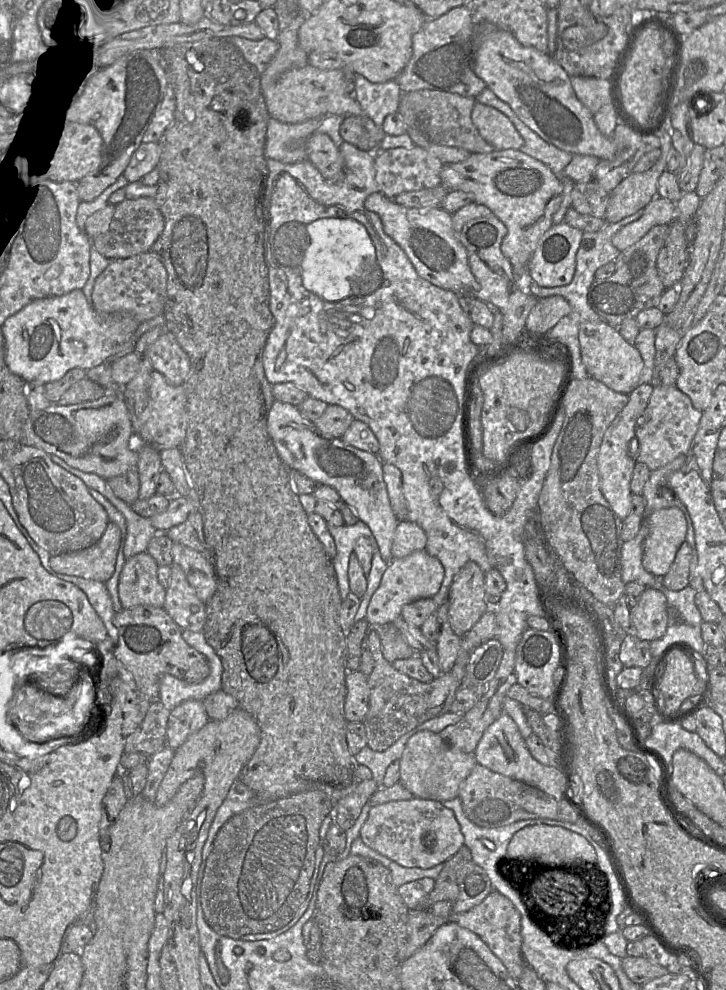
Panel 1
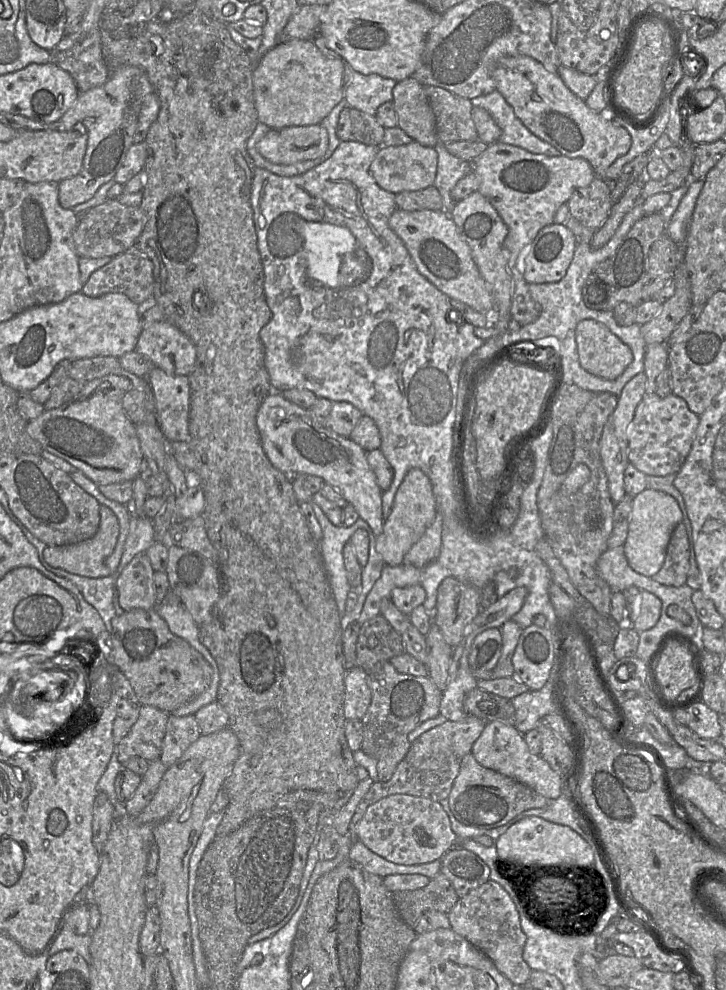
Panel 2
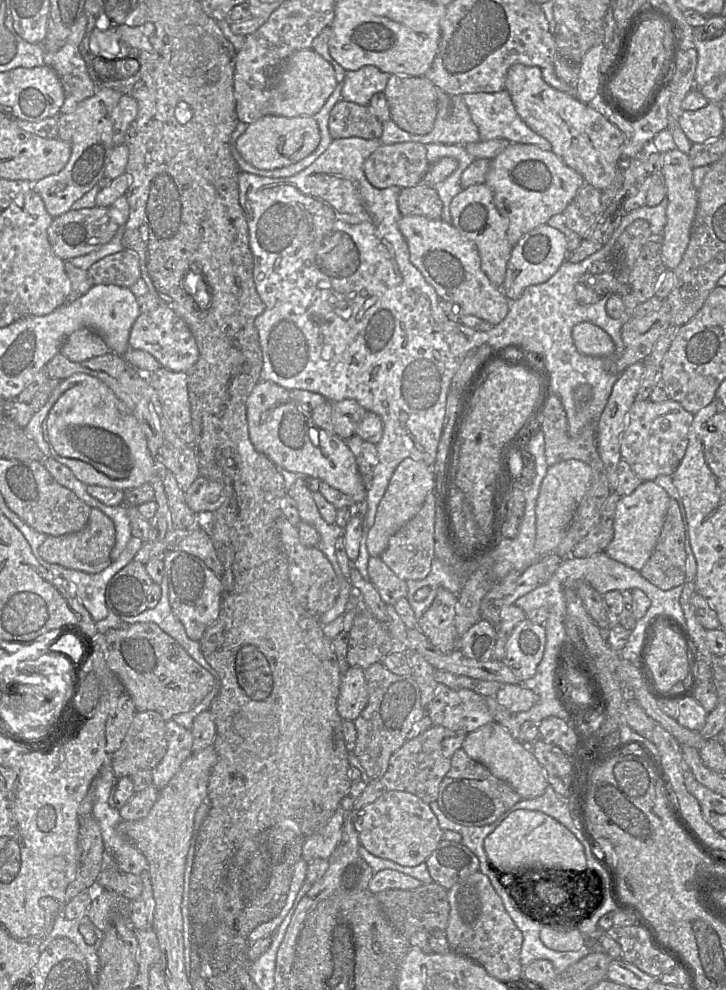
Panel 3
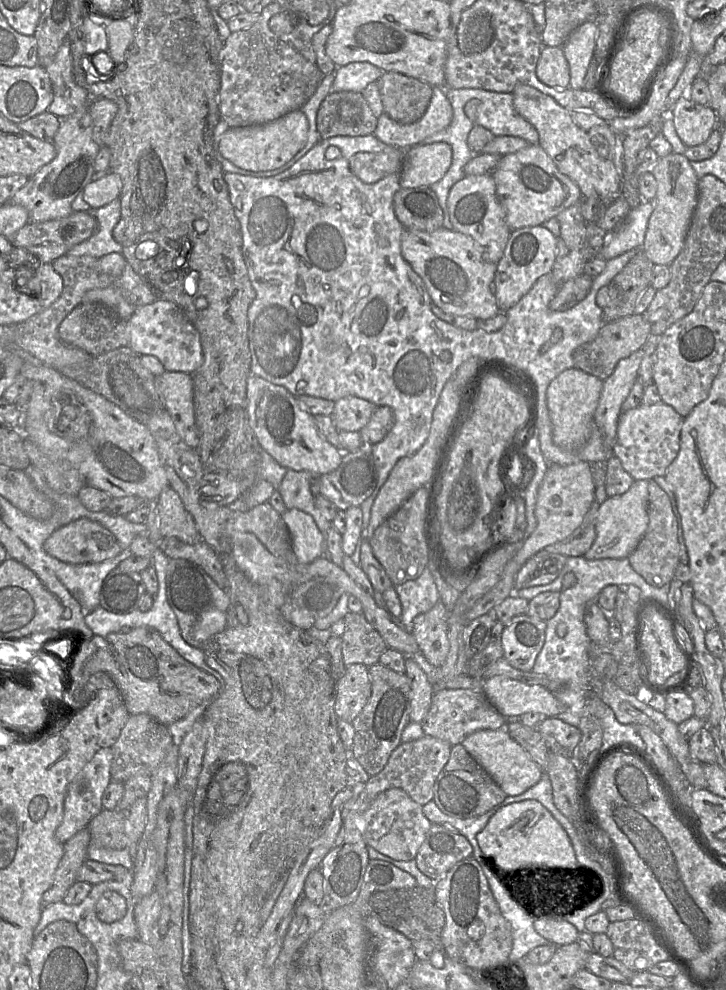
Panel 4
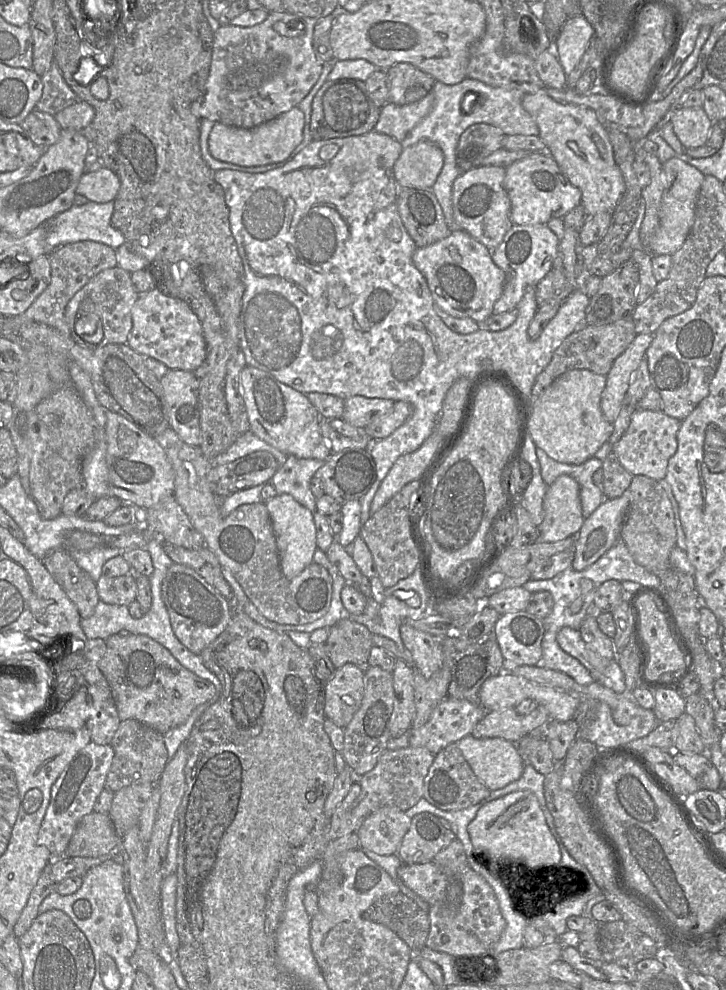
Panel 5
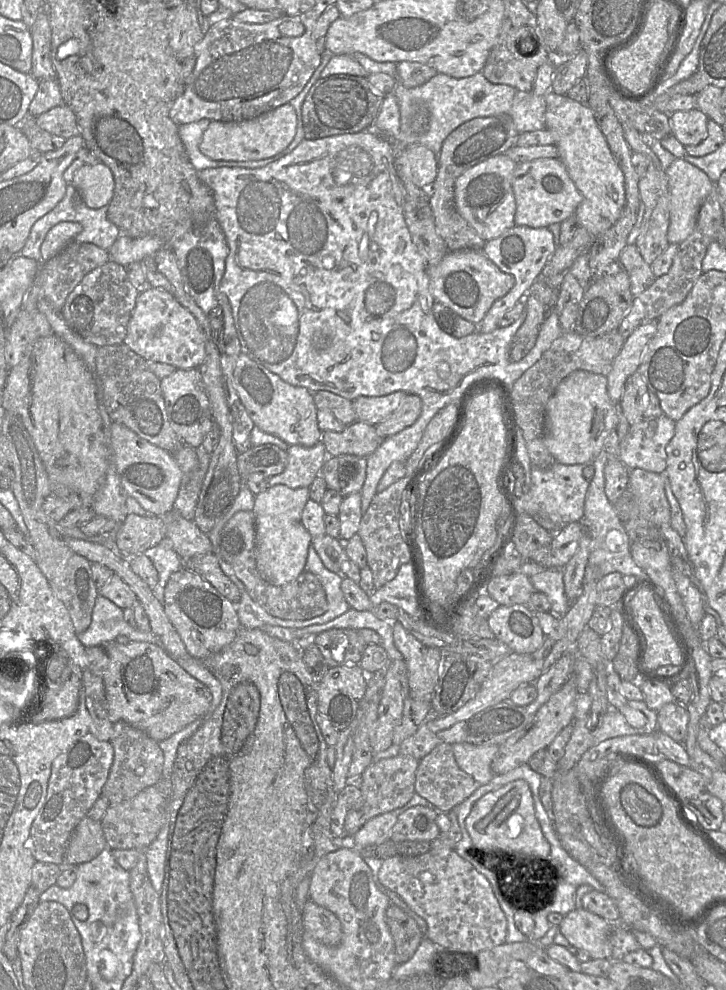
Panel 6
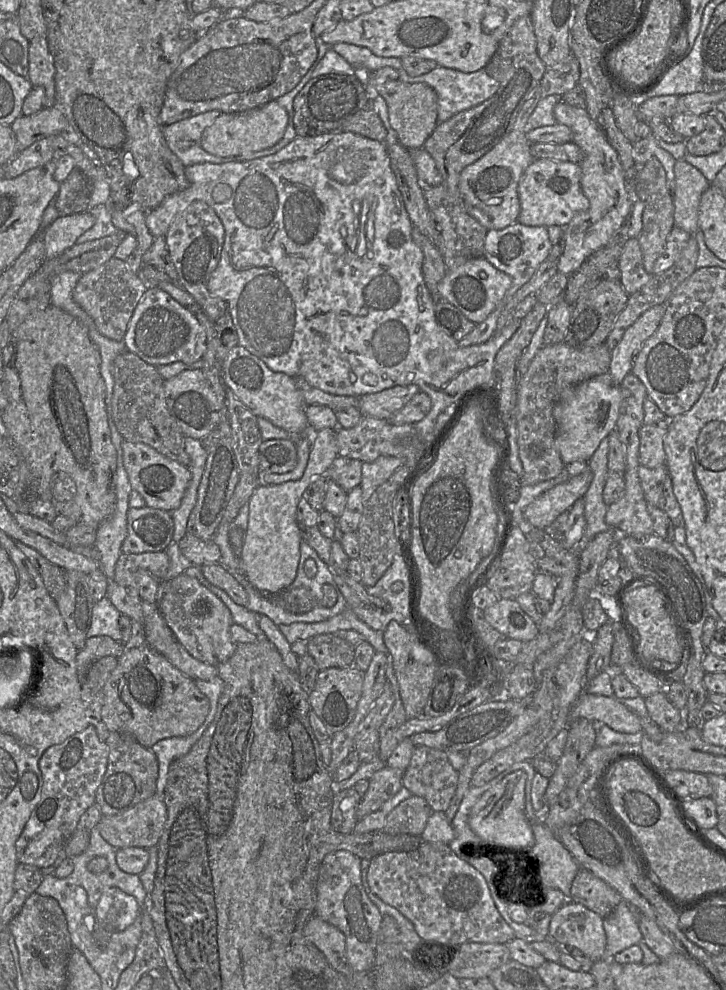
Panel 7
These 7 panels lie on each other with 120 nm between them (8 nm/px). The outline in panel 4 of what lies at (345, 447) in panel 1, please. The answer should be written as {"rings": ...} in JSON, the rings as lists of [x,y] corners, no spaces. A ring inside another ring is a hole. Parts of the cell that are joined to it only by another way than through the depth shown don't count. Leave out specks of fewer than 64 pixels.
{"rings":[[[251,374],[247,380],[247,412],[259,444],[281,466],[323,475],[340,465],[343,452],[321,436],[314,416],[285,387]]]}

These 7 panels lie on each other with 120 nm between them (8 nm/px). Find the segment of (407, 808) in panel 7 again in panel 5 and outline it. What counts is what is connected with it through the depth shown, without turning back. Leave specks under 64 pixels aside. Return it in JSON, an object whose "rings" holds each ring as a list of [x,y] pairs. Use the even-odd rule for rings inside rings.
{"rings":[[[428,812],[418,813],[411,818],[410,827],[396,854],[403,863],[431,862],[441,850],[456,839],[454,832],[445,828],[440,819]]]}

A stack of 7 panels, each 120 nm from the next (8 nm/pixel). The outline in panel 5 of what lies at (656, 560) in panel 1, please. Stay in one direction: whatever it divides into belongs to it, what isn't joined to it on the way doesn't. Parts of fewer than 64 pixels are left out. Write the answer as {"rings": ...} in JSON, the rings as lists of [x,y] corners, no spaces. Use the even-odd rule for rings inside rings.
{"rings":[[[627,489],[620,497],[605,499],[584,519],[575,537],[573,569],[586,569],[618,541],[629,503],[630,490]]]}

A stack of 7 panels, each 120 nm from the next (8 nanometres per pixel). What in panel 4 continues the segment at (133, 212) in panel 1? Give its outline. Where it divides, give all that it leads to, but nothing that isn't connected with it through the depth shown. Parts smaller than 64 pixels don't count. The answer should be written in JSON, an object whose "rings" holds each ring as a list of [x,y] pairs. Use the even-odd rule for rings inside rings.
{"rings":[[[74,211],[69,216],[44,222],[29,222],[10,238],[13,247],[24,248],[35,254],[40,261],[51,263],[58,257],[67,254],[75,245],[90,238],[97,230],[96,218],[89,211]]]}

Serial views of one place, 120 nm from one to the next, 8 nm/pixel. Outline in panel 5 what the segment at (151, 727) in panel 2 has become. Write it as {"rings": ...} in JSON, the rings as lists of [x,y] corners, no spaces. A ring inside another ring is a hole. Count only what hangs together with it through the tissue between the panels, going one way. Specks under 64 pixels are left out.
{"rings":[[[136,720],[120,722],[111,746],[114,757],[105,788],[113,793],[134,784],[157,783],[169,761],[163,734]]]}

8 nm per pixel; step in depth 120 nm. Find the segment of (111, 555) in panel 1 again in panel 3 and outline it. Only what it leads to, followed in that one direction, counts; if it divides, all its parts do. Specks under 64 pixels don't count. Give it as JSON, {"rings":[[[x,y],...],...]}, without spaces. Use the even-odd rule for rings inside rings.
{"rings":[[[92,508],[89,521],[82,530],[61,536],[48,536],[39,547],[39,553],[41,558],[49,563],[96,574],[112,563],[111,552],[115,546],[115,537],[115,526],[111,518],[100,509]]]}

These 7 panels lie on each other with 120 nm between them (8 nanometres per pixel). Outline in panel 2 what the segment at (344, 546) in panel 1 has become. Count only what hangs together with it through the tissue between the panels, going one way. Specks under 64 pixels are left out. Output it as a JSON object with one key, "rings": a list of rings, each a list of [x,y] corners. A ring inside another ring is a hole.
{"rings":[[[309,501],[321,526],[323,537],[319,542],[324,567],[328,580],[341,616],[345,613],[345,605],[348,593],[352,590],[346,577],[346,569],[343,558],[344,545],[349,541],[352,534],[358,529],[367,531],[369,541],[370,535],[374,534],[368,523],[360,517],[351,526],[333,525],[321,508]]]}

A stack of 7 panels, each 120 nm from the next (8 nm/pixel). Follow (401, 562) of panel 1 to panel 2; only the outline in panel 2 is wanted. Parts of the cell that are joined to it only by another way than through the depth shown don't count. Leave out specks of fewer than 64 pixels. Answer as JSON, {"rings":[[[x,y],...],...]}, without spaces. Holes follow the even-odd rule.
{"rings":[[[411,564],[385,565],[380,577],[368,593],[356,623],[363,624],[365,621],[380,615],[381,603],[384,599],[390,599],[393,589],[420,584],[421,572],[421,568]]]}

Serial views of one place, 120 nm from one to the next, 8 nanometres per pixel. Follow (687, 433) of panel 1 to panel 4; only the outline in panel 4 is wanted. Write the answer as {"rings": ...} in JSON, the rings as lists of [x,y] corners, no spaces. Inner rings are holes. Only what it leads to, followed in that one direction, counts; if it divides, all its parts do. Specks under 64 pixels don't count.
{"rings":[[[663,402],[641,404],[622,413],[612,454],[620,459],[624,470],[634,480],[652,480],[665,476],[680,451],[680,433],[684,419],[672,406]]]}

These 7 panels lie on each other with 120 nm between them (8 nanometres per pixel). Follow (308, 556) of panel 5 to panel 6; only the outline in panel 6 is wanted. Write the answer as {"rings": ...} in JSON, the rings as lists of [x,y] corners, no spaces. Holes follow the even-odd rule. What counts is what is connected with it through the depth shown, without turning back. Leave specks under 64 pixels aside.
{"rings":[[[283,484],[269,486],[255,495],[255,558],[260,575],[269,584],[282,586],[304,571],[312,536],[302,524],[302,511],[310,499],[309,487],[292,489]]]}

